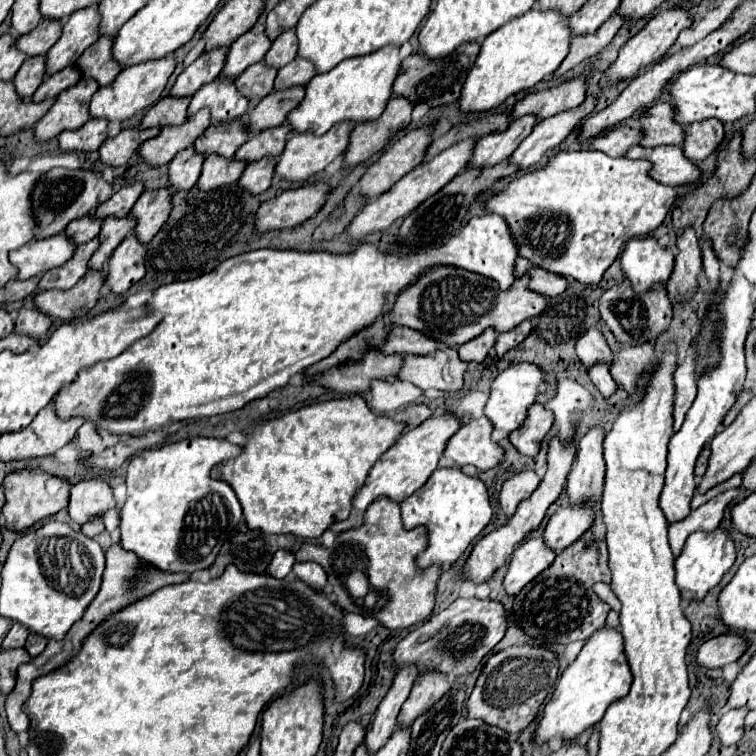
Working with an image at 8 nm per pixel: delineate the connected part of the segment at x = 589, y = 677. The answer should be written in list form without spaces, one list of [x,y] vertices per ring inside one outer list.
[[[601,628],[597,630],[583,646],[579,656],[565,668],[563,676],[557,682],[557,688],[551,696],[551,700],[545,706],[543,718],[537,728],[535,742],[545,744],[555,734],[565,736],[567,740],[573,740],[579,736],[585,728],[595,726],[609,704],[629,694],[631,688],[631,670],[623,652],[623,636],[617,628]]]

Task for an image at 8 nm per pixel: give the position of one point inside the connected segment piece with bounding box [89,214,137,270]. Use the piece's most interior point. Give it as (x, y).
(114, 229)

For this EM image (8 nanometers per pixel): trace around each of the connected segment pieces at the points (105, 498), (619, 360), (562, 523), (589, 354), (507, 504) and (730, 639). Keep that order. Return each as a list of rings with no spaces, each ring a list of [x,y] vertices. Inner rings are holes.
[[[93,478],[83,480],[71,488],[71,500],[69,500],[69,516],[77,524],[85,524],[95,516],[105,514],[107,510],[115,508],[115,496],[107,482]]]
[[[621,344],[619,352],[613,354],[611,362],[609,362],[609,370],[613,380],[627,390],[629,394],[635,392],[635,382],[637,376],[649,366],[649,362],[653,360],[653,346],[651,344],[641,344],[641,346],[629,346],[629,344]]]
[[[563,504],[547,522],[543,532],[545,542],[555,552],[563,552],[575,540],[579,540],[585,532],[589,532],[591,524],[595,522],[597,512],[589,506],[569,506]]]
[[[593,324],[589,326],[575,342],[575,352],[585,366],[599,362],[601,358],[611,358],[611,350],[601,334],[601,330]]]
[[[523,470],[503,484],[501,494],[499,494],[499,502],[501,502],[501,508],[505,510],[507,518],[513,516],[513,512],[521,500],[525,500],[527,496],[533,494],[533,490],[539,486],[539,482],[541,480],[533,470]]]
[[[721,634],[699,648],[697,662],[705,668],[723,668],[725,664],[737,662],[747,648],[749,642],[739,634]]]

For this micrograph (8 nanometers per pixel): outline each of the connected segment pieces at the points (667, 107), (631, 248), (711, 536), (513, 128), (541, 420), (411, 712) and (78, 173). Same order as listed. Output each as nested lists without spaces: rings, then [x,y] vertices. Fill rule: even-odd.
[[[667,102],[651,104],[641,116],[641,132],[643,138],[639,146],[661,146],[661,144],[681,144],[685,138],[683,126],[673,120],[673,106]]]
[[[655,238],[629,240],[621,254],[621,266],[635,292],[647,292],[657,282],[665,282],[673,272],[671,248],[659,246]]]
[[[715,528],[713,532],[695,532],[687,538],[685,548],[681,556],[675,560],[675,572],[677,572],[677,586],[681,590],[681,596],[687,600],[703,598],[713,586],[719,584],[723,574],[733,566],[737,558],[735,544],[725,528]]]
[[[527,114],[513,120],[507,130],[483,136],[473,150],[471,164],[477,168],[483,168],[509,158],[517,150],[517,146],[531,134],[535,124],[537,124],[537,116]]]
[[[531,404],[525,424],[515,432],[511,432],[509,440],[521,454],[537,456],[541,440],[551,430],[551,424],[553,424],[553,412],[545,410],[541,404]]]
[[[437,672],[419,674],[409,698],[401,708],[399,726],[411,726],[413,720],[421,716],[427,708],[431,708],[439,698],[443,698],[445,692],[449,692],[447,676],[437,676]]]
[[[53,168],[41,176],[33,190],[33,210],[39,220],[37,238],[49,238],[67,228],[71,220],[77,220],[89,212],[95,212],[99,204],[109,200],[113,194],[113,186],[99,176],[95,170],[69,170],[69,168]],[[59,198],[59,200],[57,200]]]

